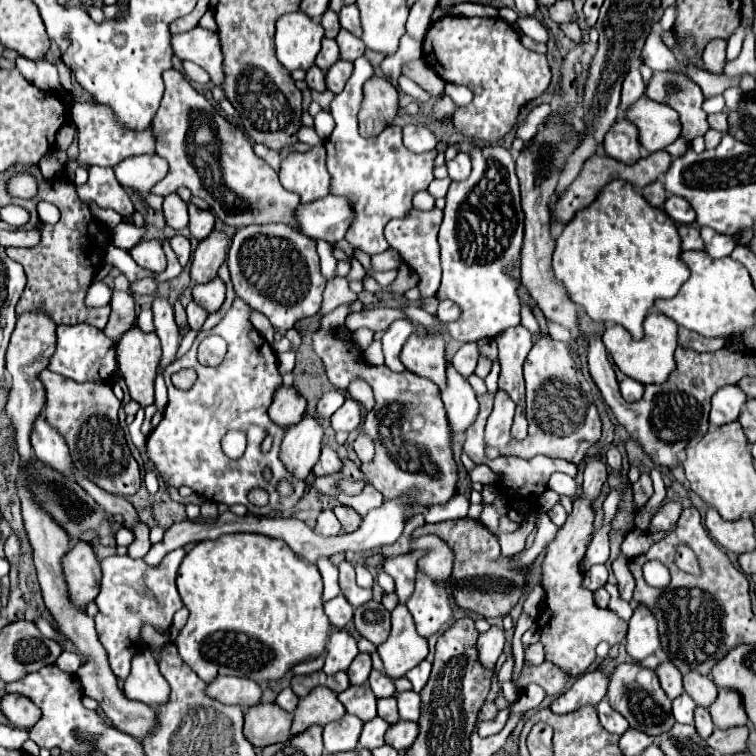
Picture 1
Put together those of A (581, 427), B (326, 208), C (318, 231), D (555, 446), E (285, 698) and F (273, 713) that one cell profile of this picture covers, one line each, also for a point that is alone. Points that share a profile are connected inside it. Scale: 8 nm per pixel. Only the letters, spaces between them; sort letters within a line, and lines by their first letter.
A D
B C
E
F

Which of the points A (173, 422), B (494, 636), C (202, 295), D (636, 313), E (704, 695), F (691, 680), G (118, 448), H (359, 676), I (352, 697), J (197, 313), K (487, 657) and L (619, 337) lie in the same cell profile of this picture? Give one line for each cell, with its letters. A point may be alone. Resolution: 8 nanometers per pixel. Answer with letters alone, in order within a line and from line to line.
A
B K
C
D
E F
G
H
I
J
L

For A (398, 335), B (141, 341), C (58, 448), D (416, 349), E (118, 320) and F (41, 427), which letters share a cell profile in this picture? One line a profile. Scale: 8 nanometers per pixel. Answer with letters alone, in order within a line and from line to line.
A
B
C F
D
E

